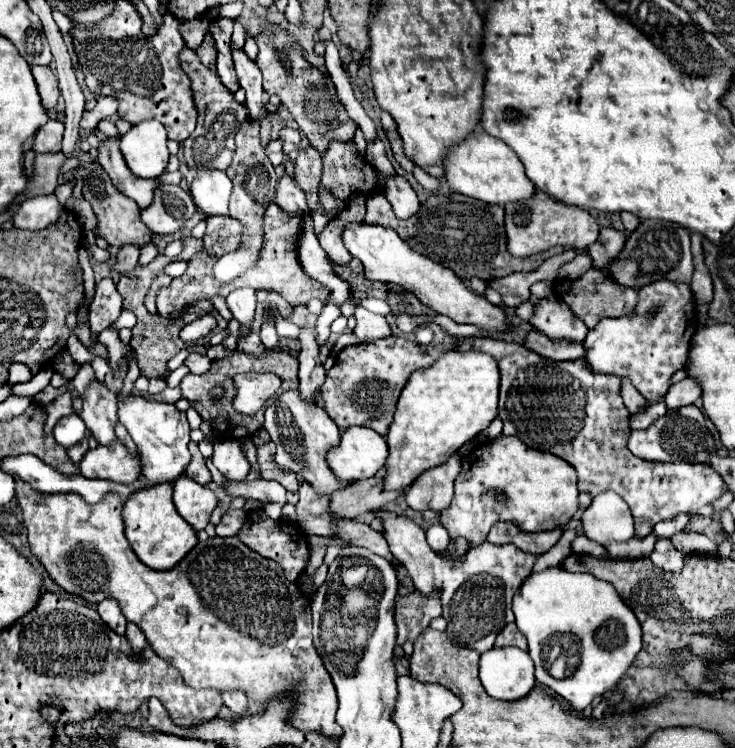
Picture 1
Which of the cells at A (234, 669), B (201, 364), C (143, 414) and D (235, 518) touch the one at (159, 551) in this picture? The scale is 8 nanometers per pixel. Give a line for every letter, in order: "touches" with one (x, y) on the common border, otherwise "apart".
A: touches (135, 552)
B: apart
C: touches (163, 482)
D: apart

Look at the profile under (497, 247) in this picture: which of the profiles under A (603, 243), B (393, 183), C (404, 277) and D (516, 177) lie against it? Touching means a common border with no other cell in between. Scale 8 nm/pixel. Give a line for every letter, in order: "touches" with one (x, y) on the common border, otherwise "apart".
A: apart
B: touches (394, 211)
C: touches (415, 249)
D: touches (477, 199)

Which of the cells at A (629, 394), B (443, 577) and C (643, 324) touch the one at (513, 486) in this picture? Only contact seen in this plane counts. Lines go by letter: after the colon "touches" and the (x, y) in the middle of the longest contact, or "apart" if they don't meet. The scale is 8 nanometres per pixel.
A: apart
B: touches (478, 543)
C: apart

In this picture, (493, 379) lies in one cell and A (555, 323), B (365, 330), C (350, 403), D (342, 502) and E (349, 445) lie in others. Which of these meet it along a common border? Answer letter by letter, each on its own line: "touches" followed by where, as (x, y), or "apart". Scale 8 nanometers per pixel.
A: apart
B: apart
C: touches (400, 393)
D: touches (388, 490)
E: touches (387, 452)

